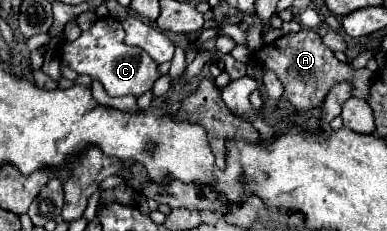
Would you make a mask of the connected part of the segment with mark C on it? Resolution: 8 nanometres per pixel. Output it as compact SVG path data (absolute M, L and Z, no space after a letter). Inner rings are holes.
M115 19L95 21L91 29L81 33L79 39L75 39L73 43L63 43L61 55L75 73L91 75L91 77L99 79L111 97L117 97L117 95L139 97L145 91L153 89L153 83L161 77L157 71L159 65L151 57L147 57L147 53L143 49L129 47L123 43L123 29L119 25L119 21L115 21Z

